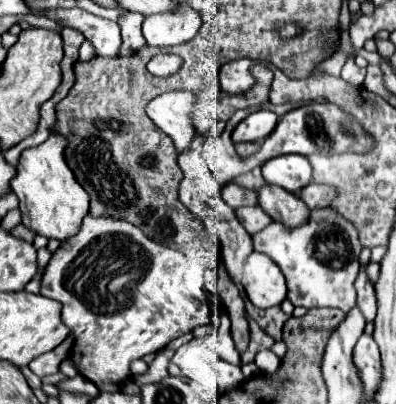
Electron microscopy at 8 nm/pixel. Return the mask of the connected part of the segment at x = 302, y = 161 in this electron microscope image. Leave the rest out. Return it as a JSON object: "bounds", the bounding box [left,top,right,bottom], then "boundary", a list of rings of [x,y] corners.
{"bounds":[263,154,311,192],"boundary":[[[283,154],[263,164],[263,178],[267,184],[297,192],[311,182],[311,164],[301,154]]]}

